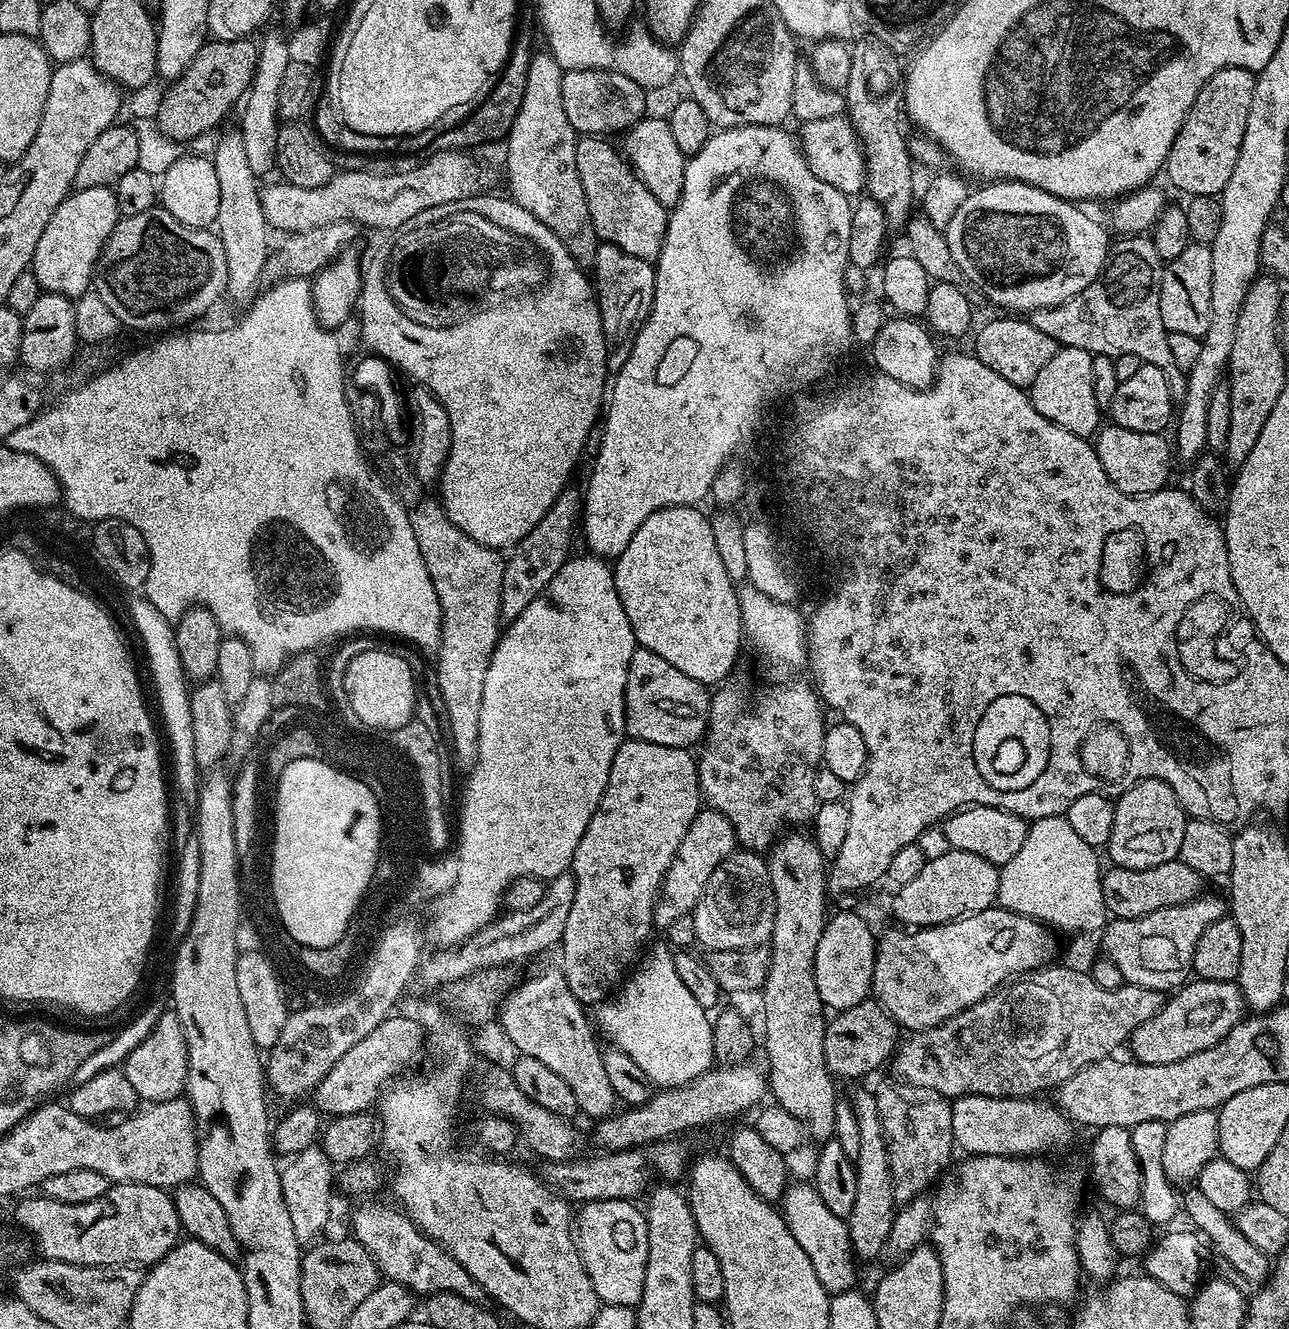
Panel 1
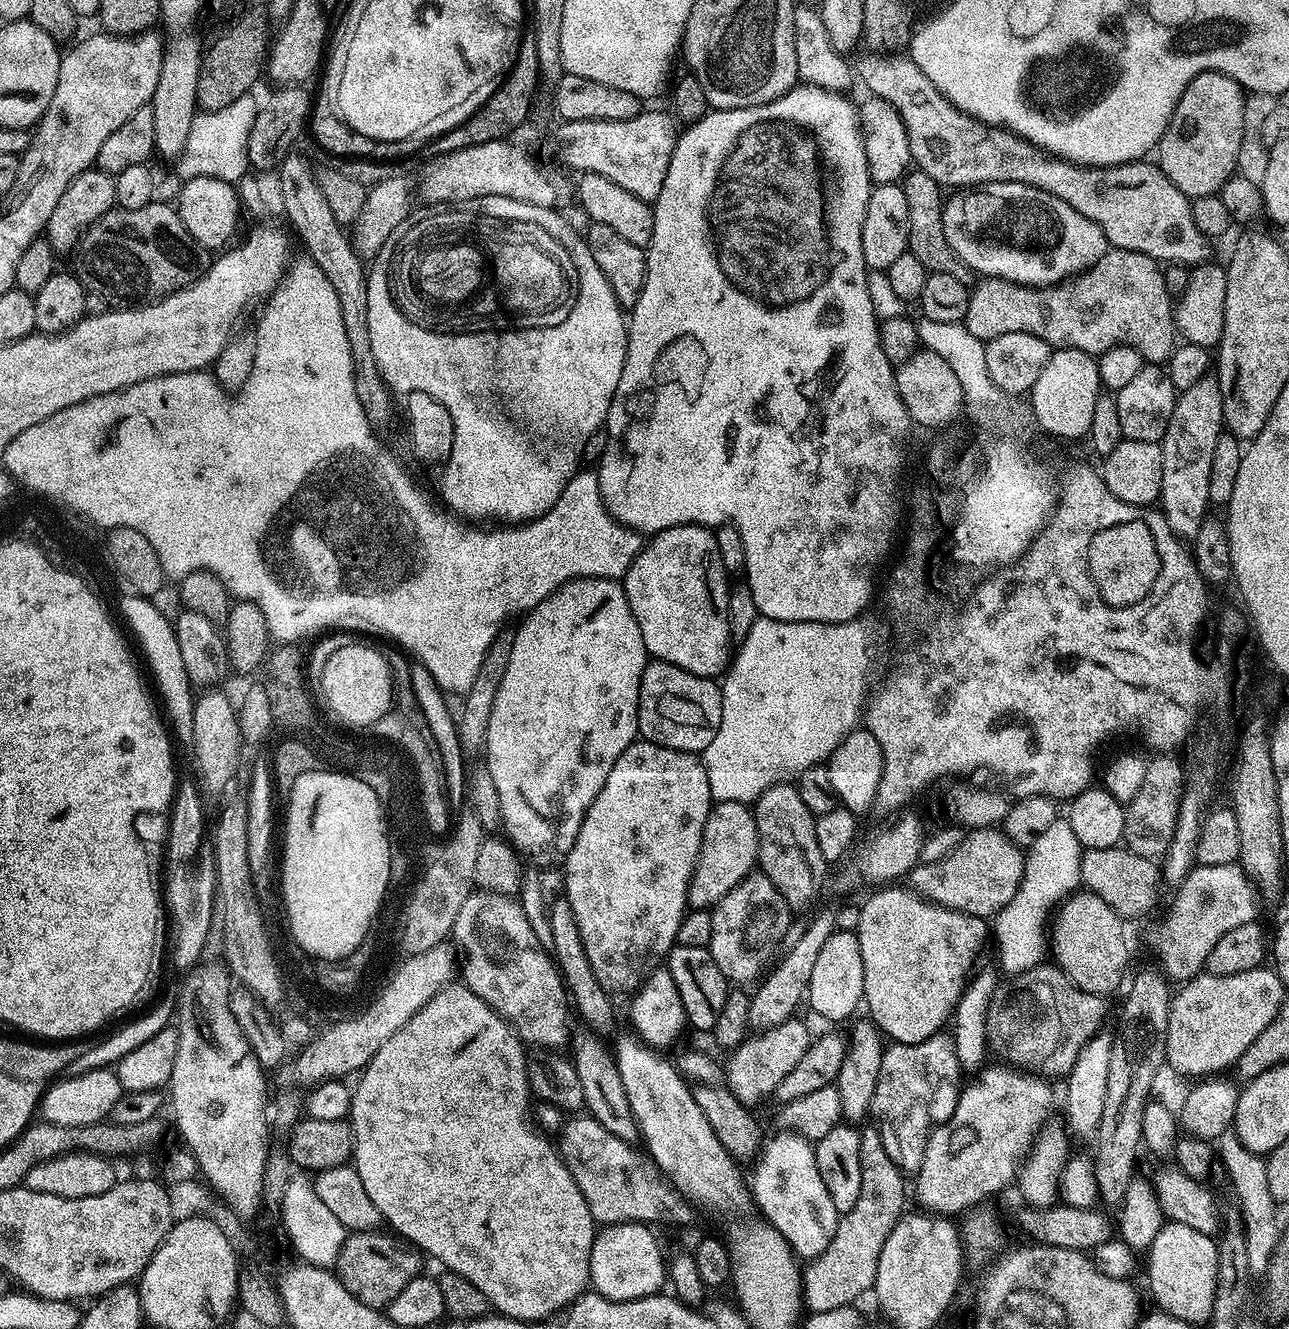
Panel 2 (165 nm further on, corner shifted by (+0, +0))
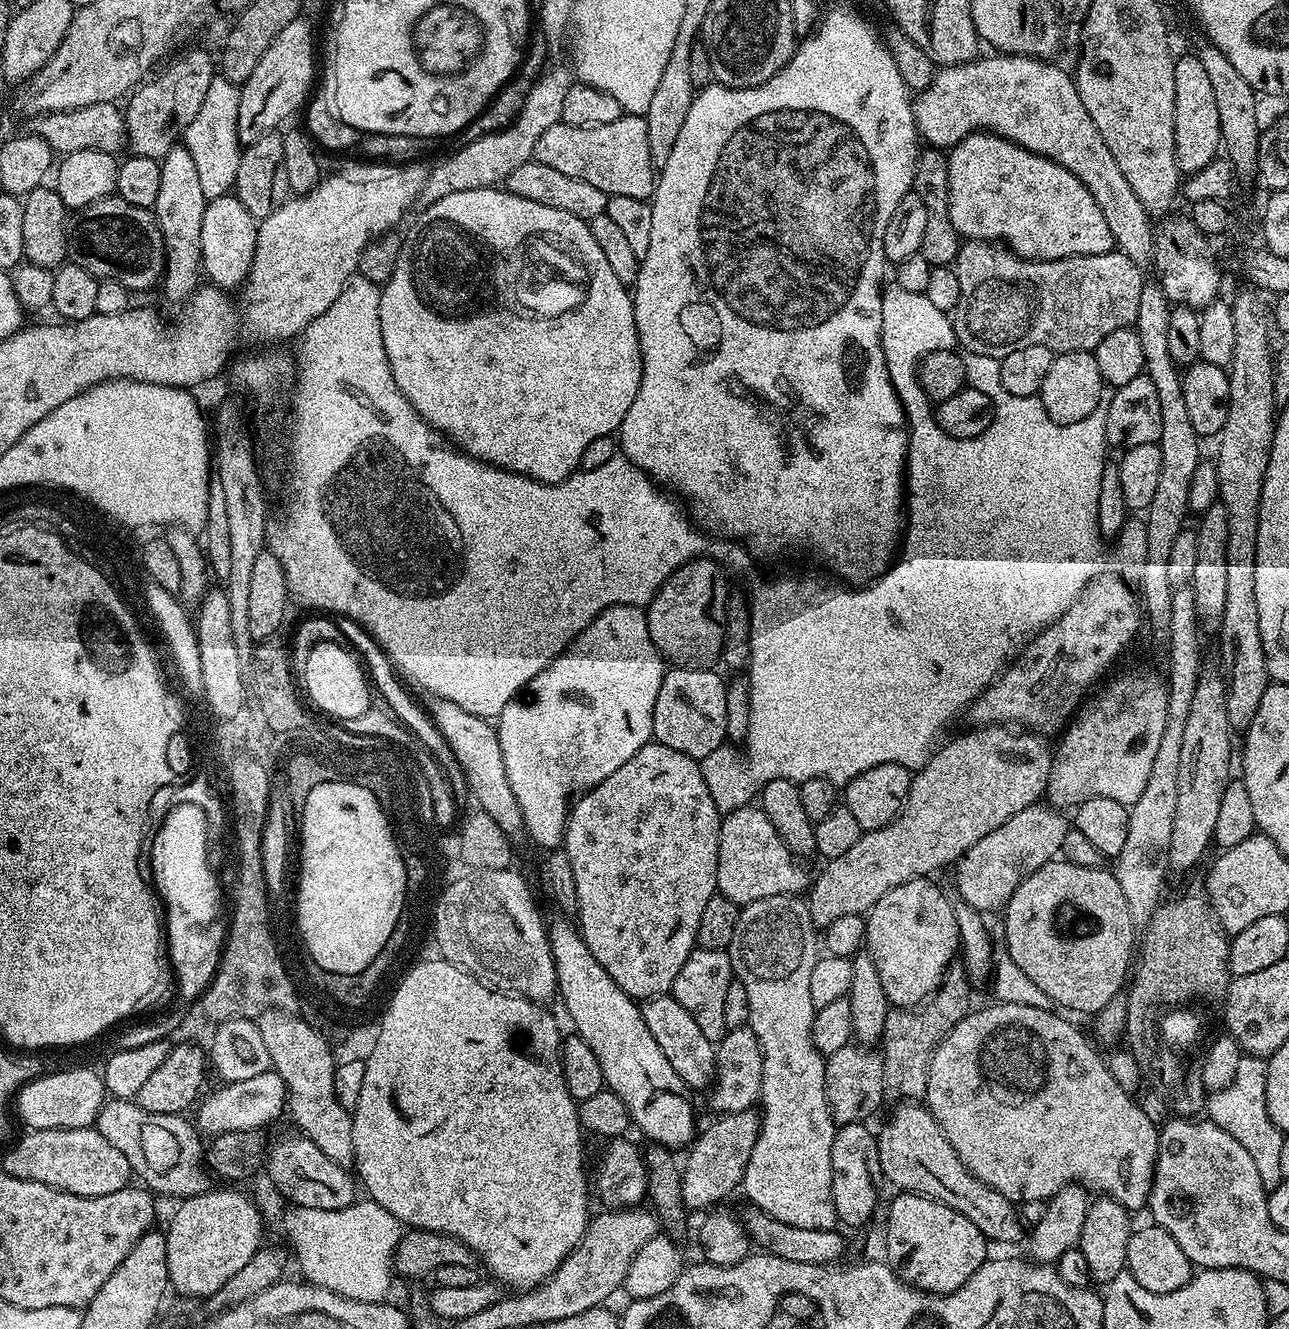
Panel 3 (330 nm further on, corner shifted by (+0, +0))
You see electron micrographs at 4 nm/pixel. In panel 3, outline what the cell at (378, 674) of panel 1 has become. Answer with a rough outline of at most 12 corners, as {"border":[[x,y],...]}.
{"border":[[343,643],[306,654],[302,688],[333,721],[373,707],[365,665]]}

